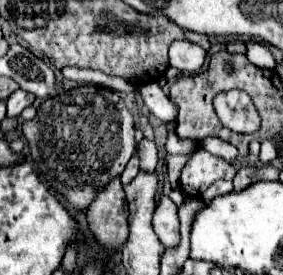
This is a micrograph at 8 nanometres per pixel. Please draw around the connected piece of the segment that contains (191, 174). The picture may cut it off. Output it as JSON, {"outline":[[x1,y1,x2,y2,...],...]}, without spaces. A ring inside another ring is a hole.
{"outline":[[196,148,194,154,188,158,186,166,182,168,180,186,184,194,192,198,200,198,200,194,214,182,214,180,232,180,236,168,220,156,206,152,204,148]]}

